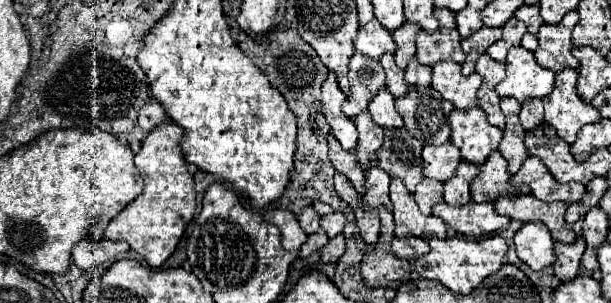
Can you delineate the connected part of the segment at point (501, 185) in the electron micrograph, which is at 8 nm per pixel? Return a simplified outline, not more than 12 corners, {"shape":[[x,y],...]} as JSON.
{"shape":[[494,150],[470,184],[474,202],[518,196]]}

